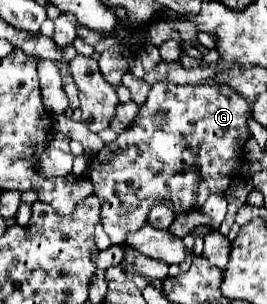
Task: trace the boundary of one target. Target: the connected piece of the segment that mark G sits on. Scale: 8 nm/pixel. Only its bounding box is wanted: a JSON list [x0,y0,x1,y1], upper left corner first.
[87,81,251,247]

